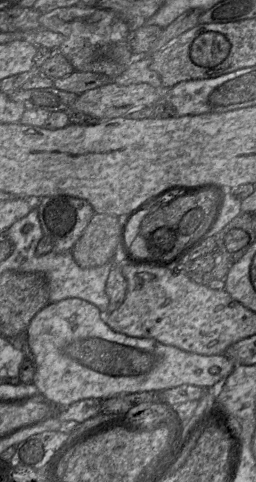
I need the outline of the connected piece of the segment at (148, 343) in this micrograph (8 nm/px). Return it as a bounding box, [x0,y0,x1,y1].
[26,298,235,407]

